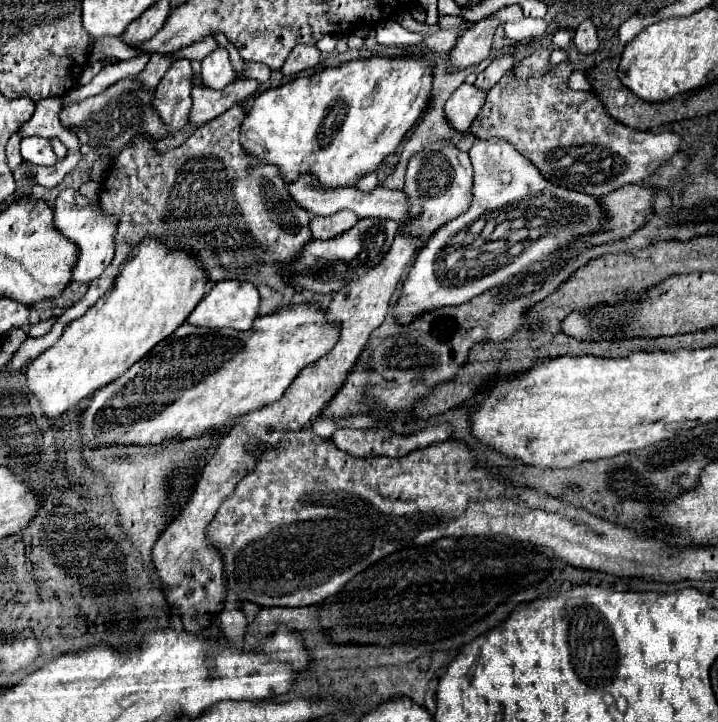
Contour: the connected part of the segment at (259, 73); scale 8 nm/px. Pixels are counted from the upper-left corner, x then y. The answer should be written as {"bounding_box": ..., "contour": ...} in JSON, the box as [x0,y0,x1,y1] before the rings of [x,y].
{"bounding_box":[244,62,270,84],"contour":[[[246,62],[246,70],[244,70],[246,78],[254,78],[260,84],[264,84],[270,78],[270,68],[266,68],[266,64],[254,64],[254,62]]]}

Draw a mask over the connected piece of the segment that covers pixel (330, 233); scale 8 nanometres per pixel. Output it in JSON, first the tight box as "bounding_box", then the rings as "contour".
{"bounding_box":[310,210,358,240],"contour":[[[342,210],[332,216],[314,216],[310,220],[310,232],[312,232],[312,238],[316,240],[330,240],[342,234],[344,230],[350,230],[356,222],[358,222],[358,216],[354,216],[354,212],[350,210]]]}

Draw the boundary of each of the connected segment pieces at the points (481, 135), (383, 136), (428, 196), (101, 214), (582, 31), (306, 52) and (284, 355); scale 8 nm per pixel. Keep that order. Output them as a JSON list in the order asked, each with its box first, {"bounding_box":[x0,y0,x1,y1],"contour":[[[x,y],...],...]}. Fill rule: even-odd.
[{"bounding_box":[468,50,680,198],"contour":[[[534,50],[530,56],[516,62],[498,84],[486,94],[486,104],[480,108],[468,132],[476,140],[488,138],[504,138],[510,142],[524,158],[528,158],[542,176],[562,188],[576,190],[582,194],[590,194],[594,198],[602,198],[624,184],[640,184],[646,176],[658,170],[664,162],[668,162],[680,148],[680,136],[670,132],[636,132],[618,120],[614,120],[604,102],[600,102],[590,92],[576,92],[568,88],[568,78],[574,72],[572,62],[550,64],[550,50]]]},{"bounding_box":[240,54,434,188],"contour":[[[374,54],[370,58],[344,62],[336,68],[324,68],[310,78],[296,78],[280,84],[254,98],[254,106],[250,108],[240,130],[242,146],[256,158],[276,164],[286,182],[310,172],[318,176],[324,188],[354,186],[360,176],[376,170],[386,156],[394,154],[406,132],[428,108],[432,72],[434,64],[428,58],[388,58]]]},{"bounding_box":[402,140,472,242],"contour":[[[438,140],[418,152],[406,172],[404,194],[408,198],[408,222],[402,224],[402,234],[426,242],[446,222],[460,216],[470,206],[472,164],[468,154],[460,152],[450,140]]]},{"bounding_box":[54,188,118,284],"contour":[[[66,188],[60,192],[56,204],[54,204],[54,216],[56,216],[56,228],[66,234],[70,240],[76,242],[80,254],[78,262],[72,270],[72,278],[78,284],[88,284],[94,278],[98,278],[104,268],[112,262],[114,256],[114,232],[118,226],[118,216],[106,214],[100,206],[94,206],[88,198],[84,198],[78,190]]]},{"bounding_box":[572,20,598,54],"contour":[[[584,20],[578,30],[574,32],[572,42],[576,44],[578,52],[582,54],[594,54],[598,50],[598,36],[596,36],[596,28],[590,20]]]},{"bounding_box":[282,44,320,76],"contour":[[[298,44],[298,46],[290,52],[288,60],[284,62],[282,72],[284,72],[286,76],[290,76],[290,74],[298,74],[298,72],[302,72],[302,70],[314,68],[318,62],[320,62],[320,50],[318,50],[316,46]]]},{"bounding_box":[80,304,338,448],"contour":[[[318,304],[284,306],[262,318],[256,318],[254,328],[246,332],[182,324],[174,334],[158,342],[142,360],[130,366],[122,378],[112,380],[90,398],[90,408],[80,418],[82,440],[92,440],[96,446],[116,442],[122,448],[170,446],[192,436],[206,434],[214,428],[222,428],[228,420],[278,400],[306,364],[312,364],[334,348],[338,334],[338,324],[330,320]]]}]

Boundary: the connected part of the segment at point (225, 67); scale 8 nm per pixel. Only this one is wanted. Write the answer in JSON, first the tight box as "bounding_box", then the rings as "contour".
{"bounding_box":[200,48,236,90],"contour":[[[224,48],[214,50],[212,54],[208,54],[202,60],[200,78],[202,78],[204,86],[208,86],[212,90],[220,90],[220,88],[224,88],[224,86],[228,86],[230,82],[236,80],[232,64],[230,64],[230,56]]]}

